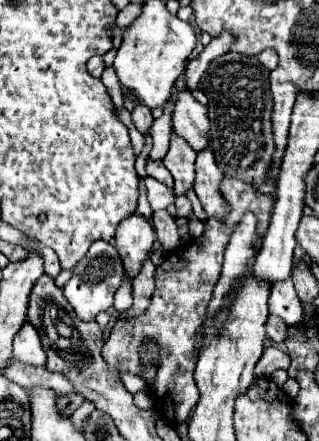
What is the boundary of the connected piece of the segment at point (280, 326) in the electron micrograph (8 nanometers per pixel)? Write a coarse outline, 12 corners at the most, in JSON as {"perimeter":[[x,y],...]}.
{"perimeter":[[268,316],[266,334],[272,342],[286,338],[286,322]]}

